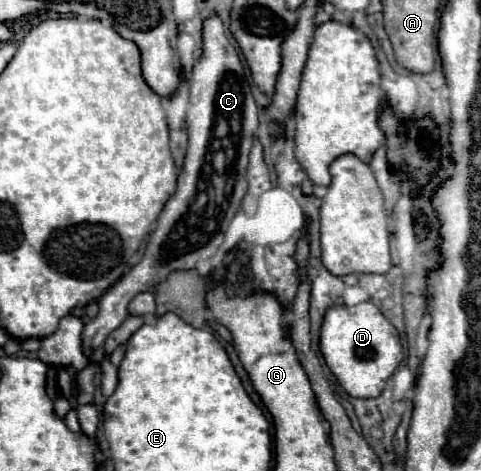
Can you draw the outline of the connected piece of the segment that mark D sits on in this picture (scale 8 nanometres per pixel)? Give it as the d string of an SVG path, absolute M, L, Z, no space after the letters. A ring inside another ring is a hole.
M371 301L353 307L339 305L327 309L321 325L319 349L325 357L327 367L337 377L341 387L351 397L361 399L379 397L385 387L385 381L403 361L403 347L397 329L383 317L379 307L375 307Z

